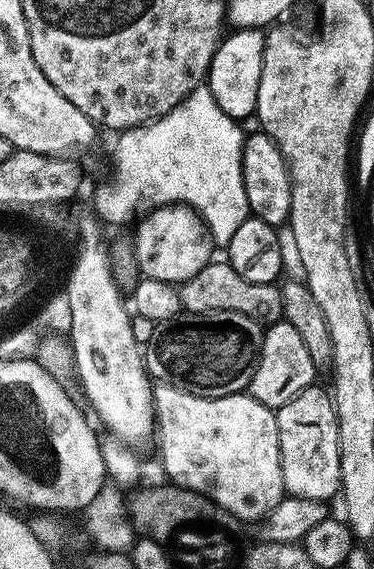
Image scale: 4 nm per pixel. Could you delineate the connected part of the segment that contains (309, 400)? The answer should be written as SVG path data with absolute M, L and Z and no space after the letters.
M319 387L299 392L287 405L276 408L275 414L286 492L298 499L329 501L341 489L337 409L330 392L320 391Z

